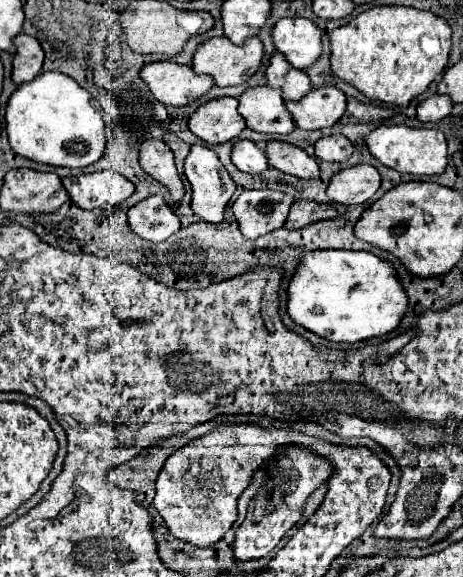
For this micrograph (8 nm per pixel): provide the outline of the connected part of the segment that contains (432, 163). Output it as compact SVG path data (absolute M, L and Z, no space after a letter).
M379 126L365 140L371 156L381 164L407 174L441 174L447 166L447 142L441 130L417 130L409 126Z

